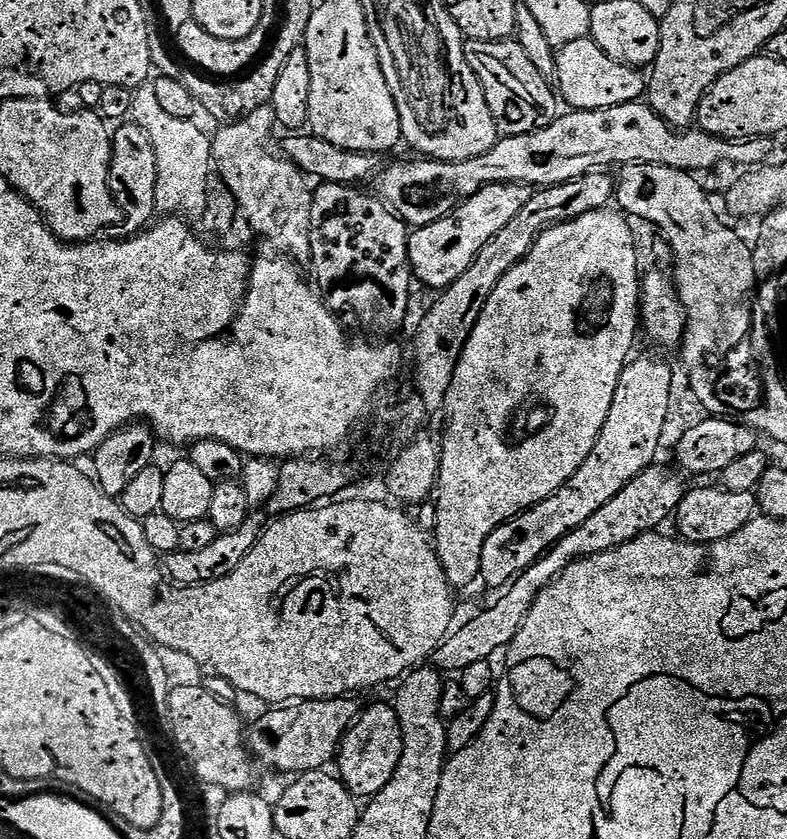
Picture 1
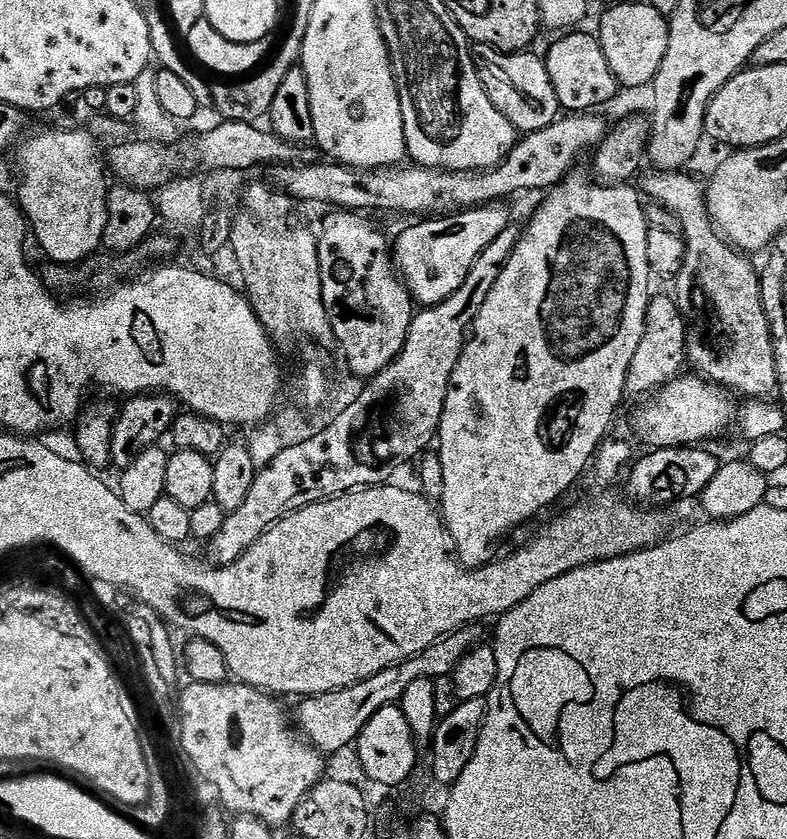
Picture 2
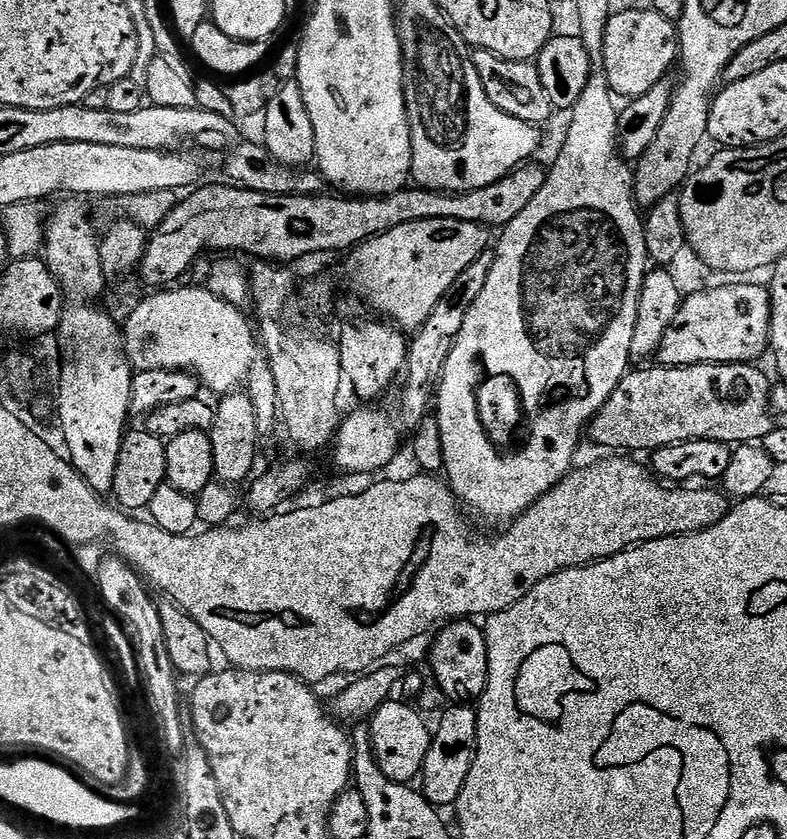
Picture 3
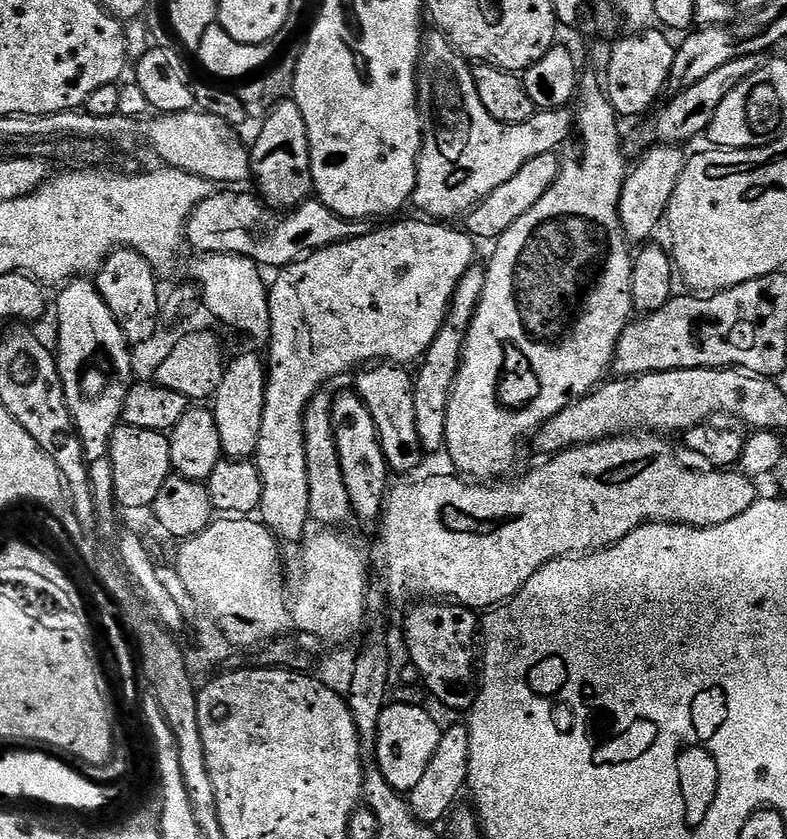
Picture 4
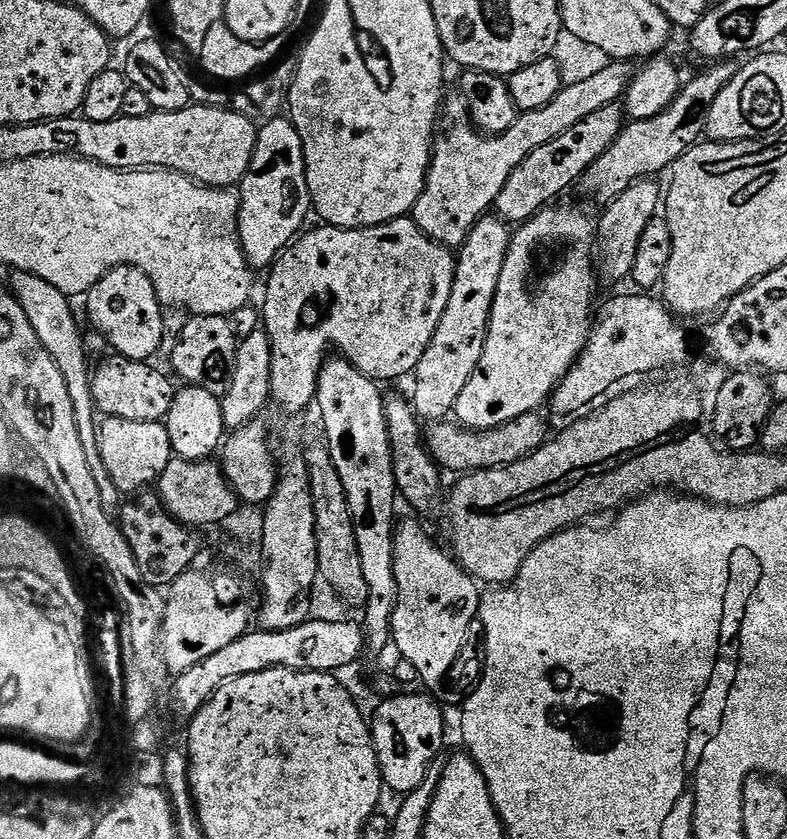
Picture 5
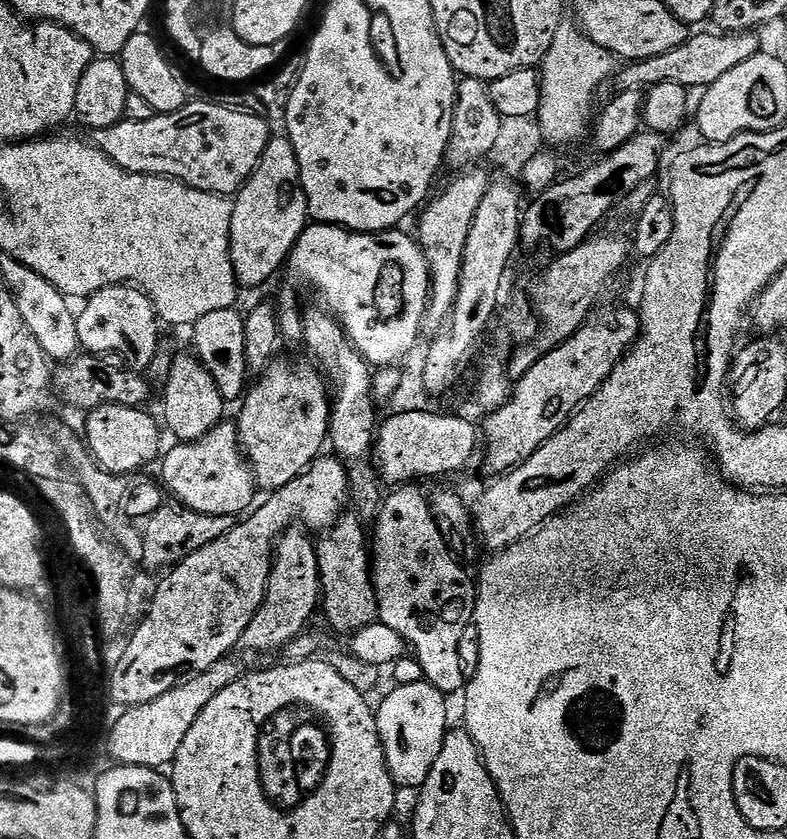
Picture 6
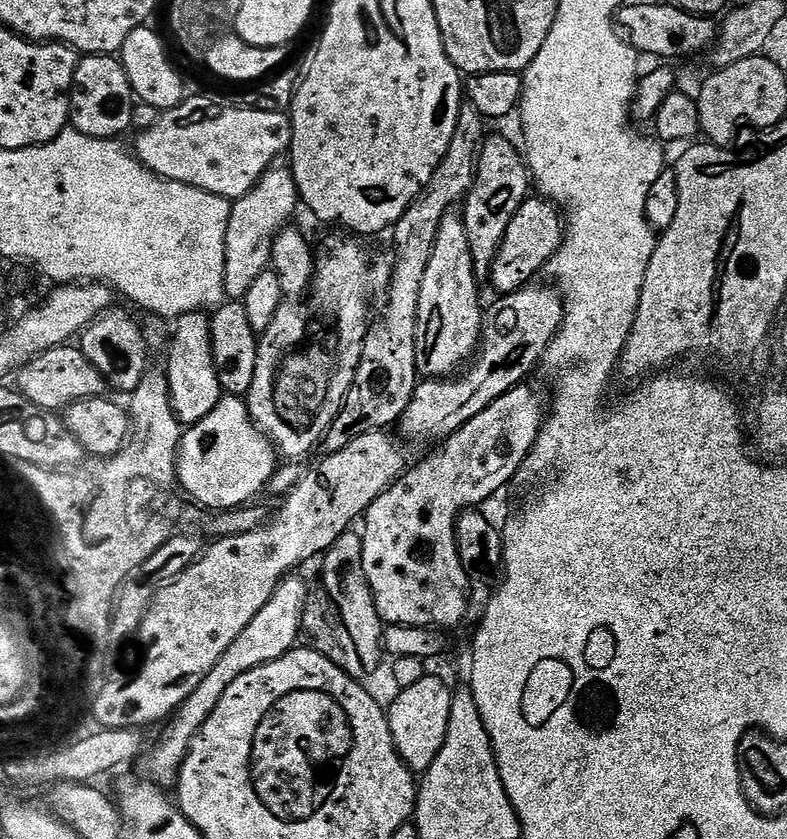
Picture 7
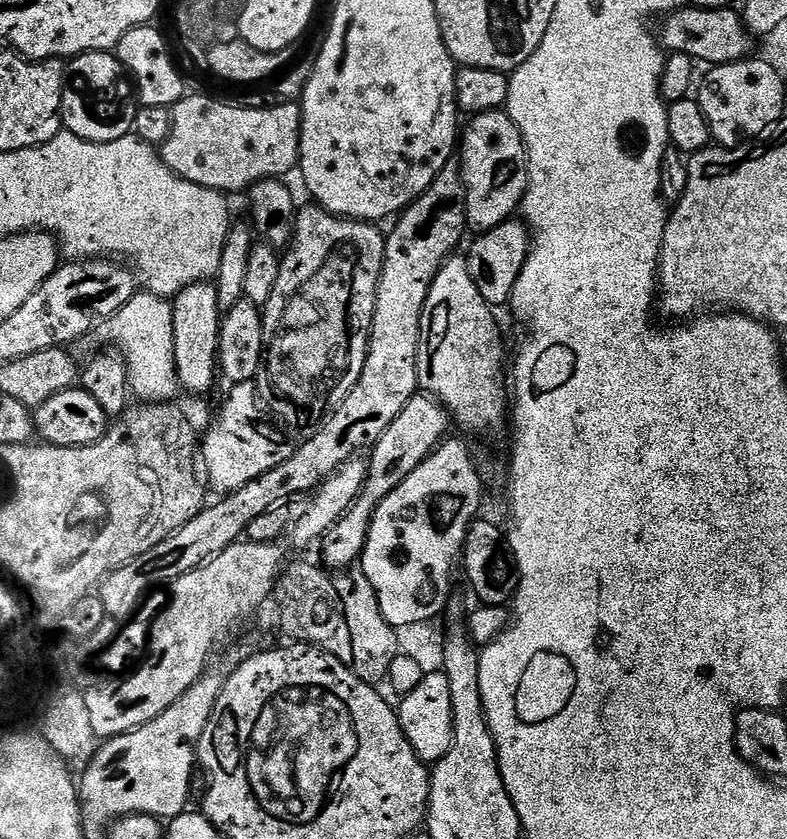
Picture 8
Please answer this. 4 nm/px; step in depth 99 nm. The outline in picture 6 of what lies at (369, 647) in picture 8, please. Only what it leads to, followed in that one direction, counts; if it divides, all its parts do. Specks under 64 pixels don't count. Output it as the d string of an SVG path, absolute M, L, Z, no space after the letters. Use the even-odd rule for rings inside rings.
M344 514L335 525L323 533L316 544L320 567L322 616L336 632L353 634L377 623L376 588L372 584L370 563L370 536L364 533L361 517Z

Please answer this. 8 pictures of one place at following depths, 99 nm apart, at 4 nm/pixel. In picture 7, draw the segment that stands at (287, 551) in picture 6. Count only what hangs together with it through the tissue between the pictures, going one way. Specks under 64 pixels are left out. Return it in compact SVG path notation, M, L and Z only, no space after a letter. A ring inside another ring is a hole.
M288 574L281 580L280 584L273 592L273 596L262 607L258 614L254 615L250 624L245 630L235 638L227 647L226 652L214 663L214 668L210 670L201 684L184 700L184 703L175 711L171 717L168 729L164 732L164 737L156 744L156 749L148 756L148 776L147 779L157 786L175 785L176 777L180 775L180 767L188 753L188 747L192 745L192 740L196 736L196 731L214 714L214 706L226 694L230 682L234 682L242 674L254 670L263 664L274 662L282 658L293 648L297 647L300 639L300 624L303 622L305 604L310 599L308 584L299 574Z

